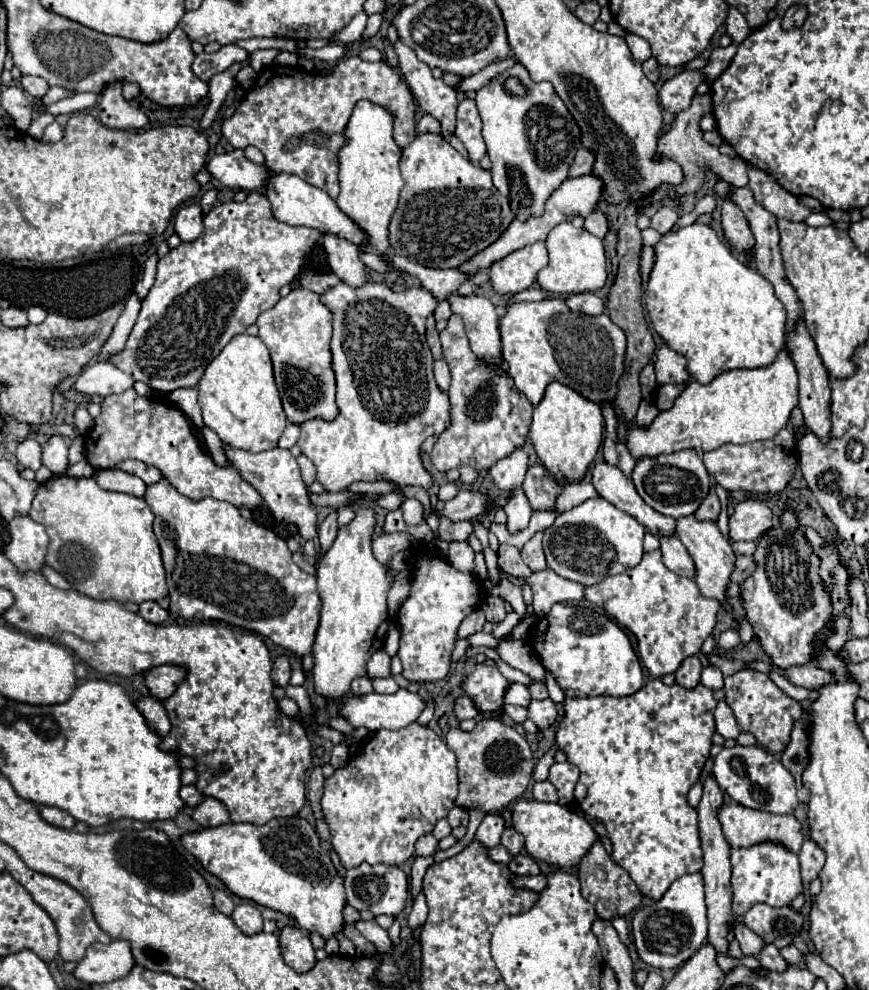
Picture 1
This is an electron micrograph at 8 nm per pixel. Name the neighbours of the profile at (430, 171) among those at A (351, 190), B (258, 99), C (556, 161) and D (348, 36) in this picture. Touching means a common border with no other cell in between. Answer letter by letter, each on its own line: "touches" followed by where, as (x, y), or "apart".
A: touches (397, 202)
B: touches (410, 141)
C: touches (502, 194)
D: apart

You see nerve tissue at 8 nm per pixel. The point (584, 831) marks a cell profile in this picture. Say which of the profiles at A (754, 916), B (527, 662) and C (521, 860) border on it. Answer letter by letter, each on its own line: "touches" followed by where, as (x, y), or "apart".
A: apart
B: apart
C: touches (530, 856)

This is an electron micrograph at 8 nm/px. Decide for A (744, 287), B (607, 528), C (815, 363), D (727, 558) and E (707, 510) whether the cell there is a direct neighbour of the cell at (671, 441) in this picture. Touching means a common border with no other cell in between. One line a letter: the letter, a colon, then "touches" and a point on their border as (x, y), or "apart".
A: touches (737, 368)
B: apart
C: touches (796, 372)
D: apart
E: apart

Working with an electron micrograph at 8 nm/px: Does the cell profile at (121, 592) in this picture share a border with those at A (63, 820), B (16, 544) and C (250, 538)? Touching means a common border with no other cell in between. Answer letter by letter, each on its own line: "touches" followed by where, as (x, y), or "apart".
A: apart
B: touches (45, 531)
C: touches (158, 543)

